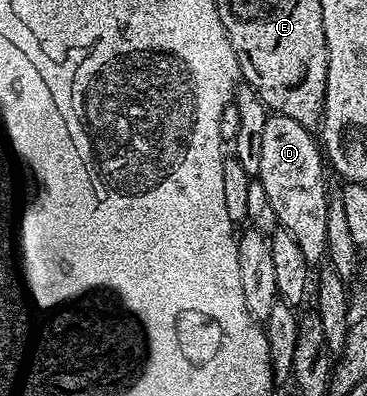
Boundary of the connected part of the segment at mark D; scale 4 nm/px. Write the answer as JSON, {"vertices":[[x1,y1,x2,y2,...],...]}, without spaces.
{"vertices":[[267,115,260,137,260,166,256,180,264,186,266,203,270,205,275,221,292,234,307,262,314,262,323,259,326,250,328,191,322,181,324,156,318,153,319,141,310,136,313,136,311,129,300,126,300,122,292,118]]}

